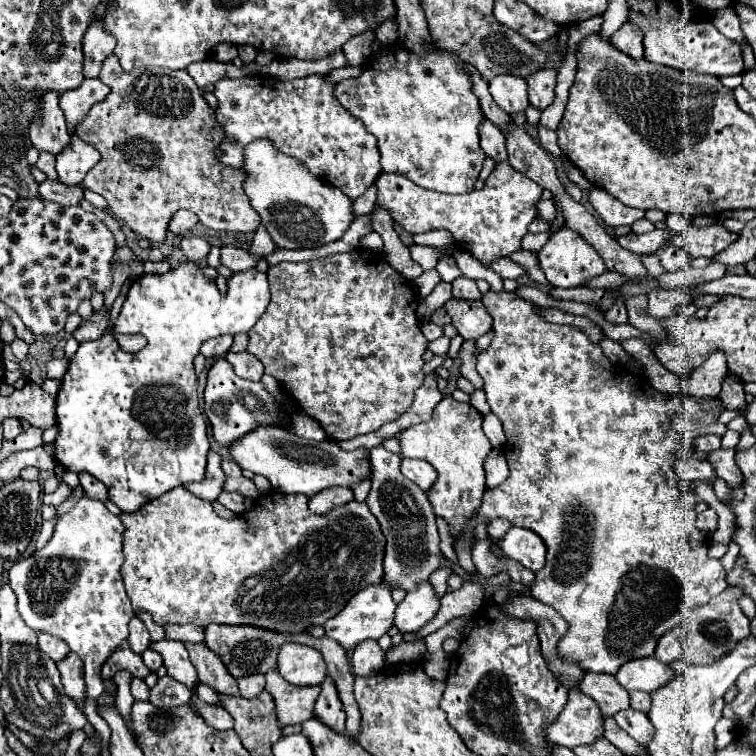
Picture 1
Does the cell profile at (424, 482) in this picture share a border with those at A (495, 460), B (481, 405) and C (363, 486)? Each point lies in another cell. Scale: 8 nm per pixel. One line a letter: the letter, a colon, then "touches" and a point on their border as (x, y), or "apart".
A: apart
B: apart
C: apart

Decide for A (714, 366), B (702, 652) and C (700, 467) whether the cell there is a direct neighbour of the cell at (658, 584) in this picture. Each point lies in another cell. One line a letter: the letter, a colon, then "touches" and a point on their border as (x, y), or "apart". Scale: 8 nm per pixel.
A: touches (692, 397)
B: touches (709, 600)
C: touches (674, 471)

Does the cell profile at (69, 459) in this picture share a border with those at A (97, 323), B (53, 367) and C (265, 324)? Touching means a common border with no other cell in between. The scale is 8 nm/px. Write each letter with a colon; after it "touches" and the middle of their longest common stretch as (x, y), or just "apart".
A: touches (92, 340)
B: touches (66, 371)
C: touches (267, 304)

